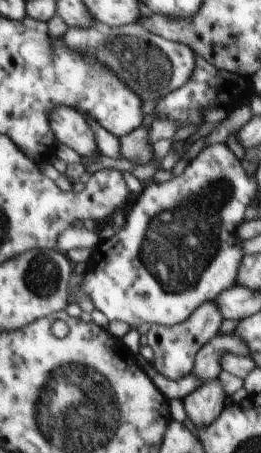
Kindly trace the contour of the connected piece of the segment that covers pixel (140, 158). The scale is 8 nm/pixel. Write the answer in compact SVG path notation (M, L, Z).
M141 125L133 132L120 138L121 154L127 160L138 164L149 164L153 162L156 168L161 169L161 159L153 155L153 144L149 141L150 127Z

